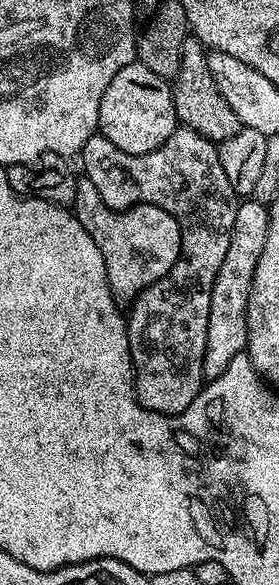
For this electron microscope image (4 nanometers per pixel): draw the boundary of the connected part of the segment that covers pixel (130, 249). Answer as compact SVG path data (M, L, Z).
M85 175L78 177L72 212L80 227L84 227L88 235L92 235L92 243L100 247L100 255L104 255L110 290L119 302L133 302L145 289L152 287L152 283L168 275L180 255L180 223L176 223L176 219L168 210L159 205L110 209L104 199L100 199L100 191L96 191L92 179Z

